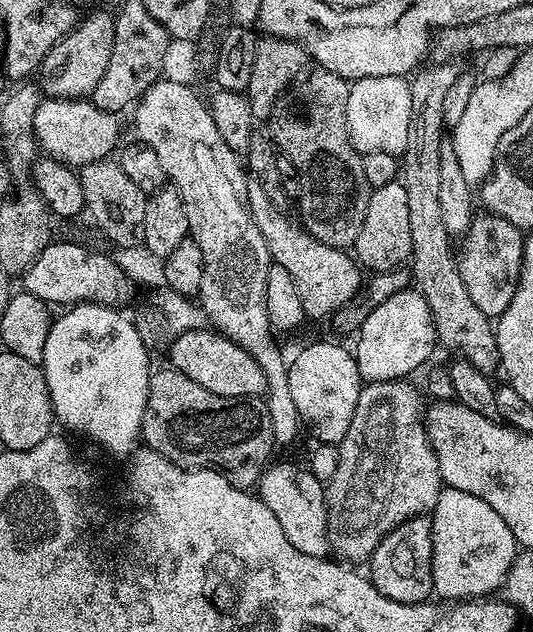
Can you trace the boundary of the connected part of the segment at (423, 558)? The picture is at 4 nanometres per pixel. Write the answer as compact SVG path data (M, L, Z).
M427 514L414 515L402 521L374 549L370 560L372 584L386 597L403 603L422 603L433 594L432 589L432 520Z

